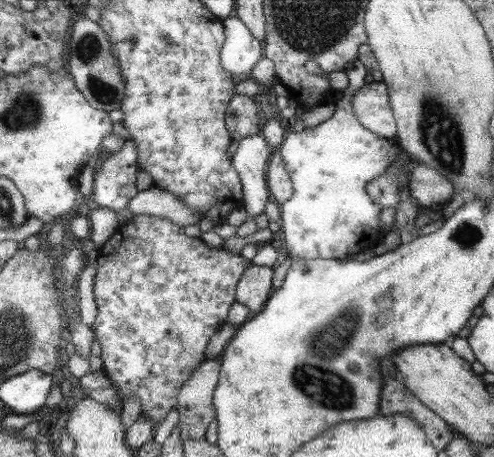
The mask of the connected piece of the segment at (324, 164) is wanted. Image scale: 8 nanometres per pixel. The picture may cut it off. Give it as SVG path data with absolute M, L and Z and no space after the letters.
M356 59L346 66L344 69L345 73L348 75L350 84L343 92L339 93L335 100L335 112L331 118L327 119L325 122L322 122L316 128L305 128L302 132L293 132L289 128L287 134L284 137L284 140L281 142L282 147L280 148L280 153L283 155L283 161L286 163L288 174L291 175L292 182L294 183L294 196L290 200L286 201L284 204L280 205L281 208L281 220L280 227L284 231L285 238L283 239L286 242L286 248L293 258L306 258L308 260L312 259L336 259L344 260L352 258L352 254L358 254L362 250L372 249L379 250L380 245L378 240L382 240L382 234L386 232L396 232L396 224L388 226L388 228L380 228L380 222L378 222L378 214L380 214L380 204L376 203L371 196L367 193L367 186L371 184L372 180L376 180L376 177L380 177L382 173L386 172L388 166L392 165L392 160L396 158L397 155L401 154L401 149L399 146L395 145L394 141L391 141L387 138L384 138L381 135L377 135L374 131L368 131L359 122L359 117L355 114L355 104L353 100L356 98L356 91L360 90L362 86L366 85L368 82L364 81L368 71L364 67L364 64Z

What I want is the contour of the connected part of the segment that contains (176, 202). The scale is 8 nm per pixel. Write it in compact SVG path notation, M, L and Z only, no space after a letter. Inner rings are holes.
M154 184L146 190L140 191L128 202L130 213L142 219L146 214L158 218L168 218L180 226L199 224L201 217L198 212L188 208L178 196L168 190L162 190Z

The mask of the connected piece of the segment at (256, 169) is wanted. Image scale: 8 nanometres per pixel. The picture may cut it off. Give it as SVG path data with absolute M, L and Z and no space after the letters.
M254 134L240 140L236 153L232 156L232 165L242 179L245 199L243 207L248 216L235 233L240 238L259 230L255 217L265 212L265 206L271 199L266 183L266 168L270 160L268 145L262 134Z

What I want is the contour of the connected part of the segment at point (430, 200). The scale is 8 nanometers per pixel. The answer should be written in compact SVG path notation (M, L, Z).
M415 163L411 172L409 189L418 205L432 209L436 213L443 211L456 193L455 186L444 178L443 174L428 165L419 163Z

